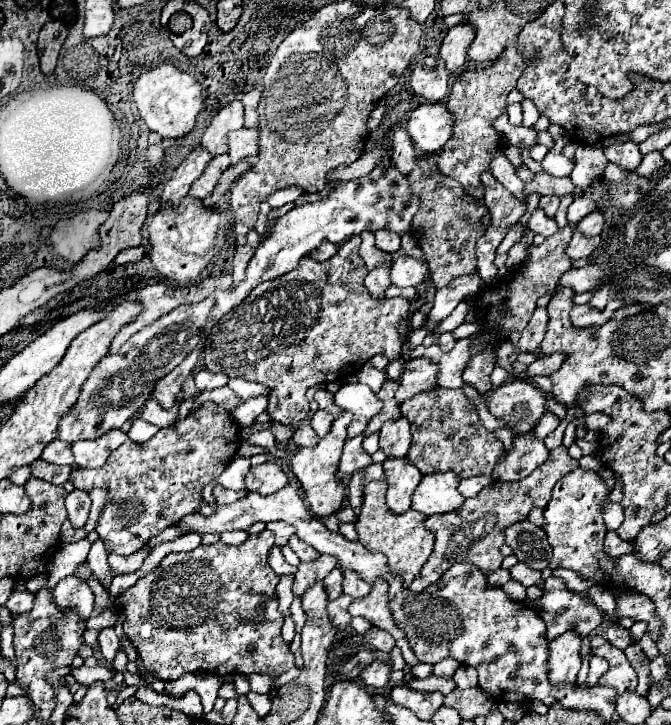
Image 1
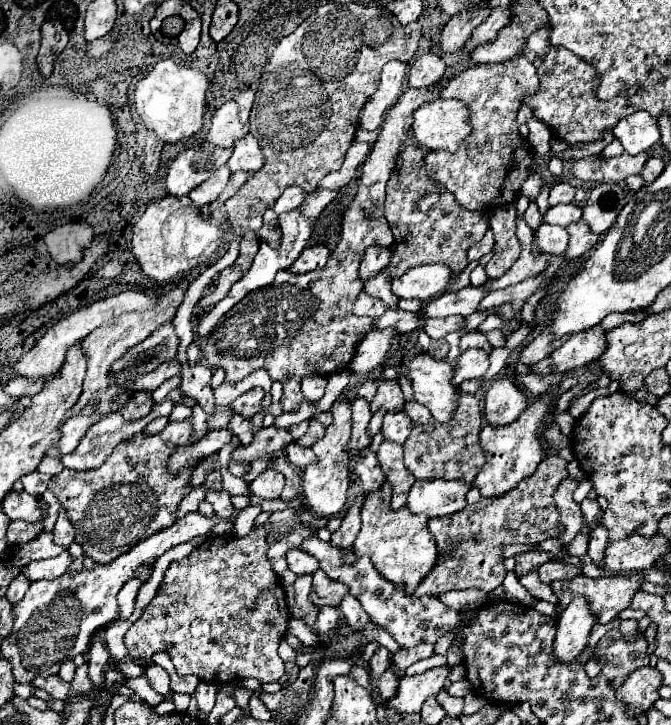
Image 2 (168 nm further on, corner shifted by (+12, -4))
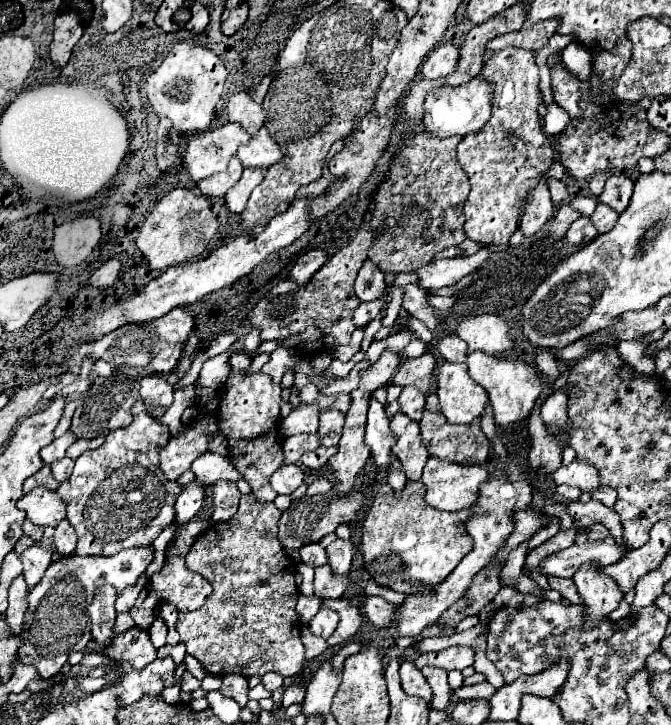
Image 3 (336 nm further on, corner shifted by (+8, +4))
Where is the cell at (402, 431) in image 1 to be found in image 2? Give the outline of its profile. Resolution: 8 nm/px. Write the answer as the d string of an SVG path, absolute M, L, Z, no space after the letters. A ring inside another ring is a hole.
M404 410L386 412L384 424L382 424L382 432L384 432L386 440L404 444L404 440L410 436L410 430L412 430L412 420Z

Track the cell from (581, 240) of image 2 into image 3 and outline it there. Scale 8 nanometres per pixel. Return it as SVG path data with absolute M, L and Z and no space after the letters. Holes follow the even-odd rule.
M598 204L594 214L590 216L590 220L592 220L594 228L598 230L598 234L606 234L608 230L612 230L614 224L616 224L616 218L618 218L618 214L612 212L612 208L608 208L606 204Z

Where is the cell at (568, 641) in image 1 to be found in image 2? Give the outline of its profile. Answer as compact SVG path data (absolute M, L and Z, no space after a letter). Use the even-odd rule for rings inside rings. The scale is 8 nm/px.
M576 596L568 608L562 610L558 618L558 632L554 642L554 654L560 662L572 662L586 648L592 626L596 624L596 614L590 610L590 604Z

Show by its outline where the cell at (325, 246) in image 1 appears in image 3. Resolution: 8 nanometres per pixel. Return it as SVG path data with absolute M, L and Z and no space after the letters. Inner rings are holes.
M320 248L308 250L306 254L302 254L302 256L296 260L294 268L290 270L290 276L292 276L298 284L306 284L306 282L312 278L312 274L314 274L326 260L328 260L328 256L326 256L324 250L320 250Z

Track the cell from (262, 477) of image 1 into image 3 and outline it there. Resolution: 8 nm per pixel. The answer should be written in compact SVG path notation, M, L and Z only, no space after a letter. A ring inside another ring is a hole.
M282 464L280 470L276 470L270 478L270 486L278 492L278 494L292 494L300 482L304 480L302 468L296 464Z

